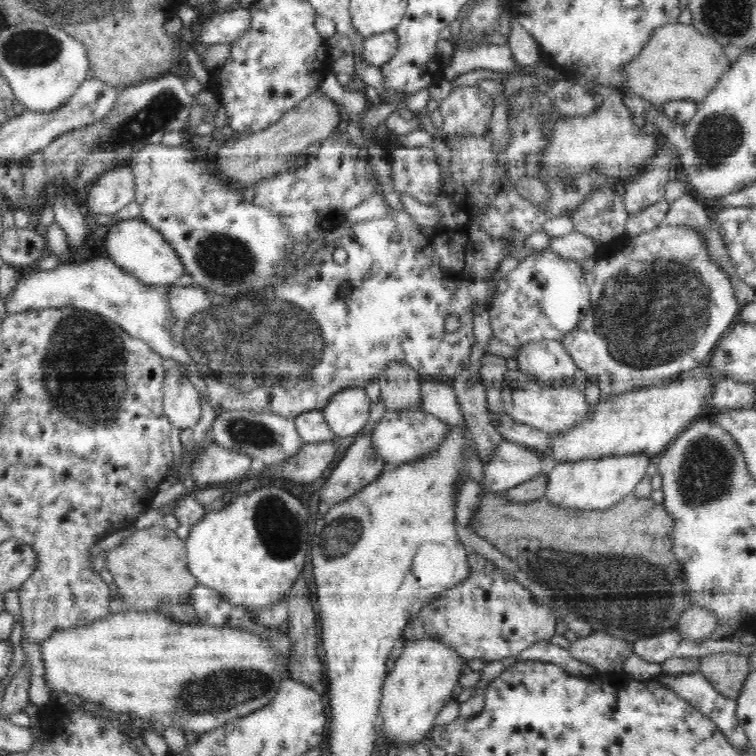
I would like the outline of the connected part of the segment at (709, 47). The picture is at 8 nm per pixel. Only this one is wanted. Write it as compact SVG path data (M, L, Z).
M672 22L668 26L660 26L633 60L622 66L625 81L618 89L624 95L642 97L656 108L670 100L692 100L702 104L730 65L723 46L716 39L698 33L692 24Z

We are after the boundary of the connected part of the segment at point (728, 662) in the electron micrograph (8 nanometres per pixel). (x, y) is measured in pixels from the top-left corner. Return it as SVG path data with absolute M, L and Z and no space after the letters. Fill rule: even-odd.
M734 652L705 656L698 665L698 672L710 681L714 689L734 700L742 690L748 671L747 657Z

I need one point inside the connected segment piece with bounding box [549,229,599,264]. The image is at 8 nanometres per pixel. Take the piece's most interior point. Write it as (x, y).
(576, 246)

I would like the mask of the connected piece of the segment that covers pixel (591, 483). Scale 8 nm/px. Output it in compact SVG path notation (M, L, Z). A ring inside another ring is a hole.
M646 455L608 456L598 460L558 462L547 469L548 485L544 497L554 506L580 510L610 510L622 502L647 474L653 458Z

